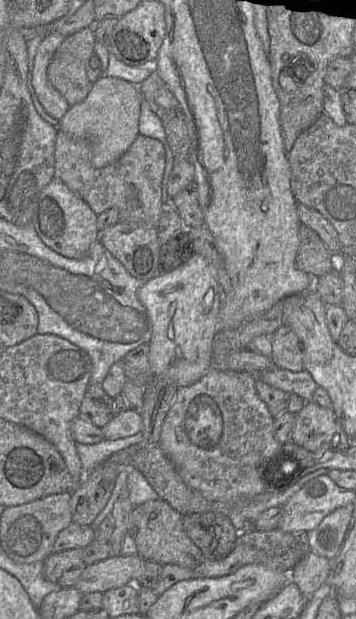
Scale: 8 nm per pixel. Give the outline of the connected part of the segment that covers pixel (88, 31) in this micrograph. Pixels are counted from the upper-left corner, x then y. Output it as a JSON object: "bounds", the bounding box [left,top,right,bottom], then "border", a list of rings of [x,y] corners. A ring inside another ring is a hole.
{"bounds":[48,27,94,107],"border":[[[93,27],[82,29],[65,38],[48,65],[49,82],[70,107],[83,102],[90,92],[87,65],[94,54],[94,44]]]}

